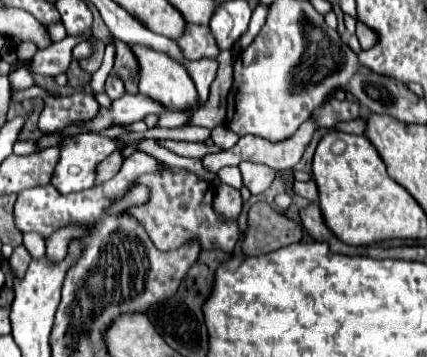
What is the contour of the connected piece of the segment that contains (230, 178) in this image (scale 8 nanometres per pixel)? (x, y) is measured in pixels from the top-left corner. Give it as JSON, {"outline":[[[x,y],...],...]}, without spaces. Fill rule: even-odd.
{"outline":[[[224,167],[218,171],[218,177],[222,183],[226,183],[230,187],[236,187],[236,189],[242,187],[242,177],[240,177],[238,167]]]}

